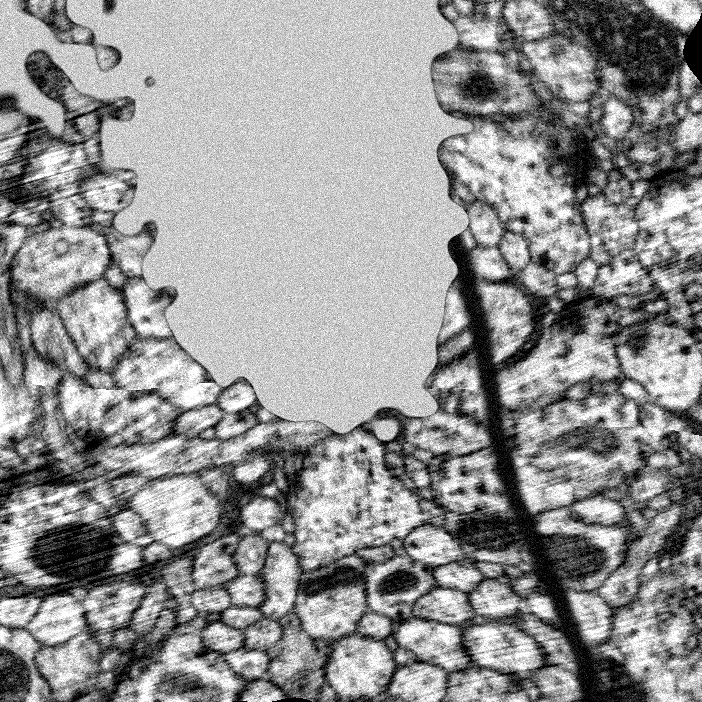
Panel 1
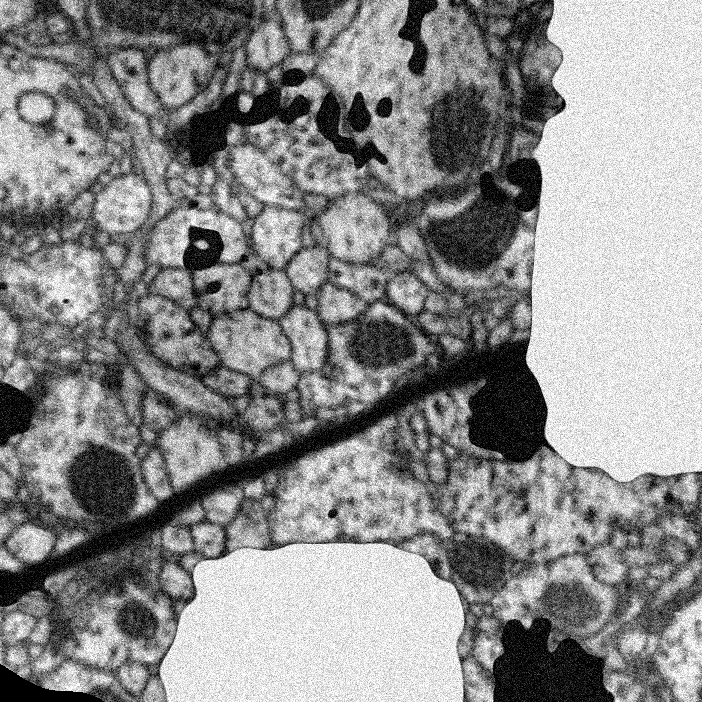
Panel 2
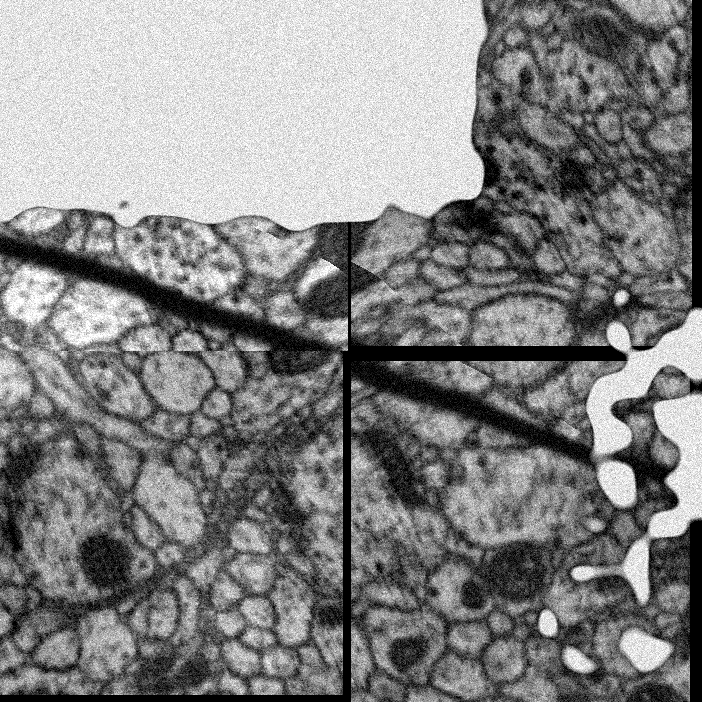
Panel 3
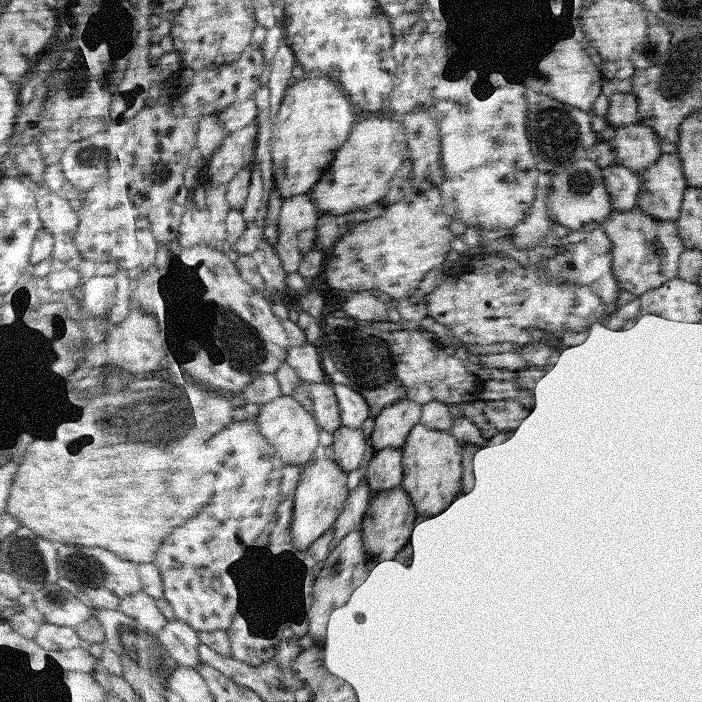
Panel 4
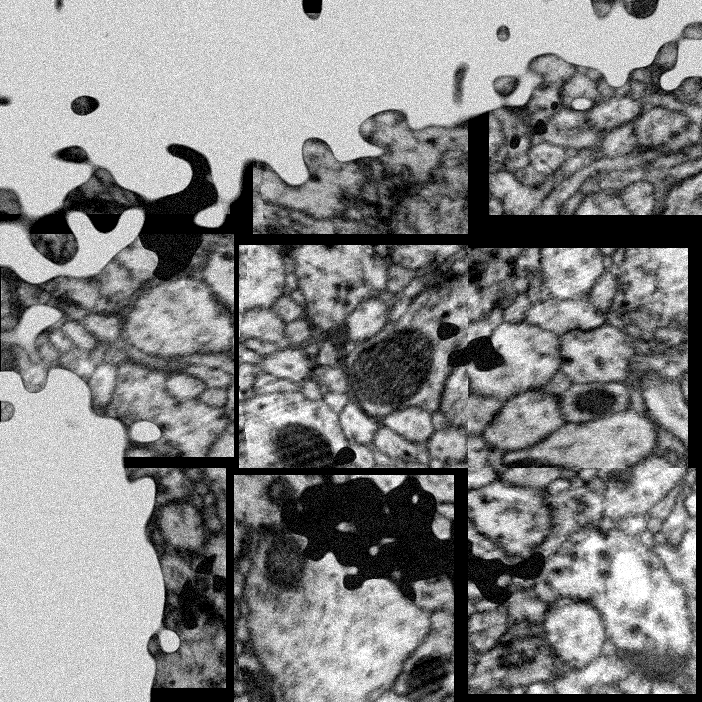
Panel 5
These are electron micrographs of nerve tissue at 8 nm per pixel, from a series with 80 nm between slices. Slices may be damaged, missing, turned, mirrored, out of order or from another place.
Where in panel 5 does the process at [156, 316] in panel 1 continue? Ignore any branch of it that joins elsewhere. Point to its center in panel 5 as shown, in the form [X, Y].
[470, 417]

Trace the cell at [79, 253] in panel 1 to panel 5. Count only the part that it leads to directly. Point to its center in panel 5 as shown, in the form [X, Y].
[578, 455]

